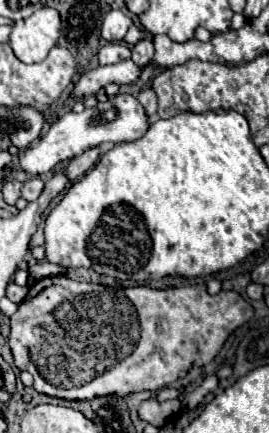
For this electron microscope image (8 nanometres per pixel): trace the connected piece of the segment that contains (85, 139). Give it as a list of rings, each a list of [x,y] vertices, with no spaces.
[[[117,94],[117,96],[111,96],[103,104],[85,108],[79,114],[69,112],[69,114],[61,116],[55,124],[51,124],[45,138],[41,138],[37,144],[33,144],[31,148],[25,150],[25,154],[19,160],[19,166],[21,166],[21,170],[25,170],[29,174],[43,174],[43,172],[53,170],[59,162],[79,156],[83,150],[87,150],[91,146],[99,146],[103,142],[119,144],[119,142],[137,140],[147,132],[147,128],[149,128],[149,118],[145,114],[143,104],[139,104],[139,100],[131,94]]]

